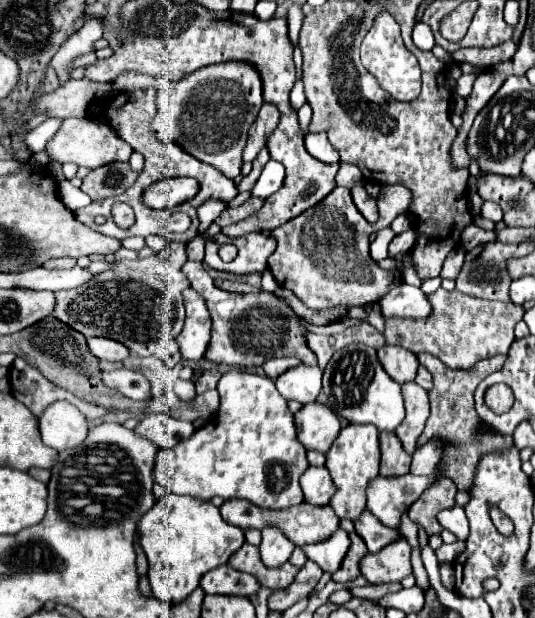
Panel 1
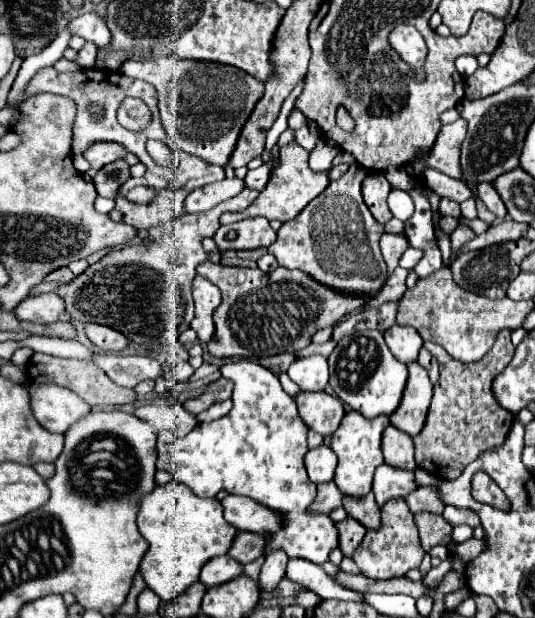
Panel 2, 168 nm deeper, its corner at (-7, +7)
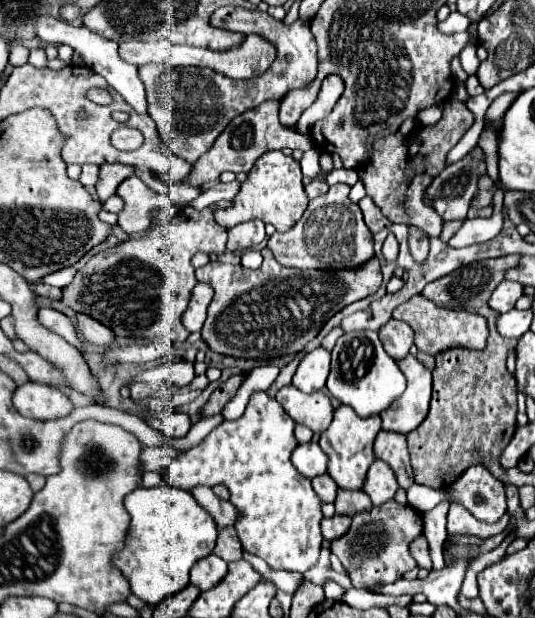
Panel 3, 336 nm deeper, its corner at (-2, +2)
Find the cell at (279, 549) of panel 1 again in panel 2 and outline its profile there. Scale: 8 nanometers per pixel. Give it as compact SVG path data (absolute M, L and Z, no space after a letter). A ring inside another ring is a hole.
M271 551L265 557L265 565L263 565L261 575L259 575L259 583L263 589L271 591L279 583L279 579L285 575L287 561L289 561L289 557L283 551Z

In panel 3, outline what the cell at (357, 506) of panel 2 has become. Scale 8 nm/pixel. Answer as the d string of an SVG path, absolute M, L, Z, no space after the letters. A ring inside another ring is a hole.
M338 488L334 506L336 506L336 514L354 516L358 512L370 510L372 508L372 502L370 502L370 498L362 490L356 492L356 490L342 490L342 488Z

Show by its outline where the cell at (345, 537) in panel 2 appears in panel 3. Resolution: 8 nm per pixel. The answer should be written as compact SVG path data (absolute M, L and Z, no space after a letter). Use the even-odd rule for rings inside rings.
M334 514L332 518L322 518L322 536L326 540L340 538L342 534L348 532L348 528L350 528L350 516Z

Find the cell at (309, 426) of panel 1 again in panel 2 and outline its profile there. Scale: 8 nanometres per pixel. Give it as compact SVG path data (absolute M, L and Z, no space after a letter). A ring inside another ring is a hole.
M301 391L295 397L295 403L299 407L299 417L303 419L303 423L311 431L317 431L321 435L333 435L345 415L343 403L325 391L319 393Z

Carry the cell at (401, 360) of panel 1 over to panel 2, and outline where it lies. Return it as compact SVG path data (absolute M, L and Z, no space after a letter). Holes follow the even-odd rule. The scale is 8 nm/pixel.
M393 325L385 331L385 341L391 353L405 365L415 363L423 345L419 333L409 325Z

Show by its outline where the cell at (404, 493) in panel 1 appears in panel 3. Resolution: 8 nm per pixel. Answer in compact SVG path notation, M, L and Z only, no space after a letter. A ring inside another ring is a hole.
M376 460L368 470L362 490L370 496L374 506L382 506L386 500L394 498L394 494L398 490L398 482L396 482L396 476L390 470L390 466L382 460Z

